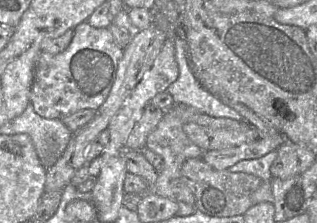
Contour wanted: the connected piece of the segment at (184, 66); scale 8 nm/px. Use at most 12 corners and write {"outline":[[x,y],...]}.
{"outline":[[174,34],[177,80],[169,86],[174,104],[200,113],[243,121],[204,89],[193,75],[186,41]]}

